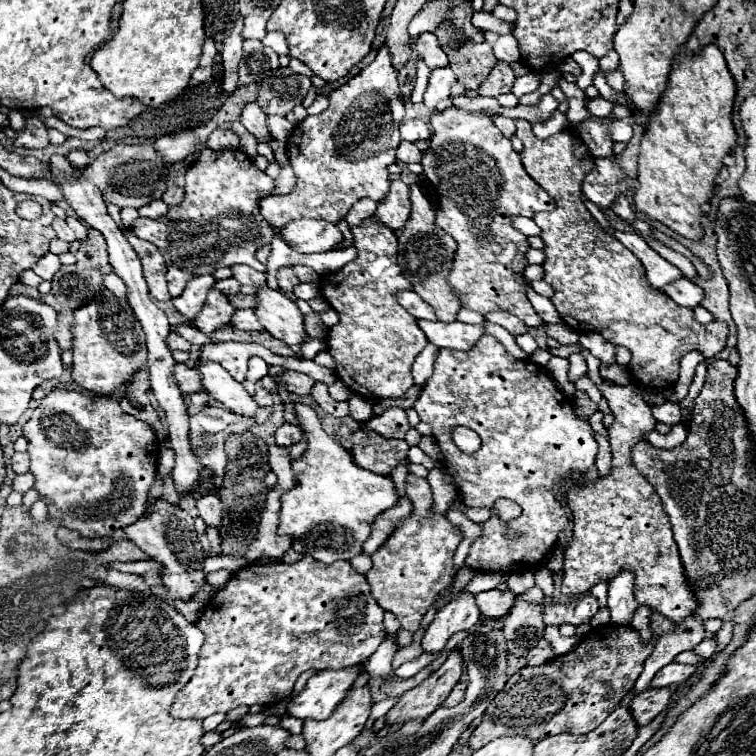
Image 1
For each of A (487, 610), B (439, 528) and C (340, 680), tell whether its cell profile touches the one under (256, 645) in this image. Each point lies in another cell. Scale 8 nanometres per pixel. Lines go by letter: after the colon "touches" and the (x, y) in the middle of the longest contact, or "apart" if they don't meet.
A: apart
B: touches (372, 595)
C: touches (338, 668)

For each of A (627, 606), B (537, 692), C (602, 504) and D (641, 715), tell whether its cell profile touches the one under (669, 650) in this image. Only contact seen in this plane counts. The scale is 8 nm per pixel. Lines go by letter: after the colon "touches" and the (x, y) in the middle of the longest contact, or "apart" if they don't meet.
A: apart
B: touches (651, 651)
C: touches (683, 619)
D: touches (641, 691)

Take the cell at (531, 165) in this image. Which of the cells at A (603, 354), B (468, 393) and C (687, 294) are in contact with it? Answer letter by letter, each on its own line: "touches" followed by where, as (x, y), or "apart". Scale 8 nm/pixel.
A: touches (601, 335)
B: apart
C: touches (675, 300)

